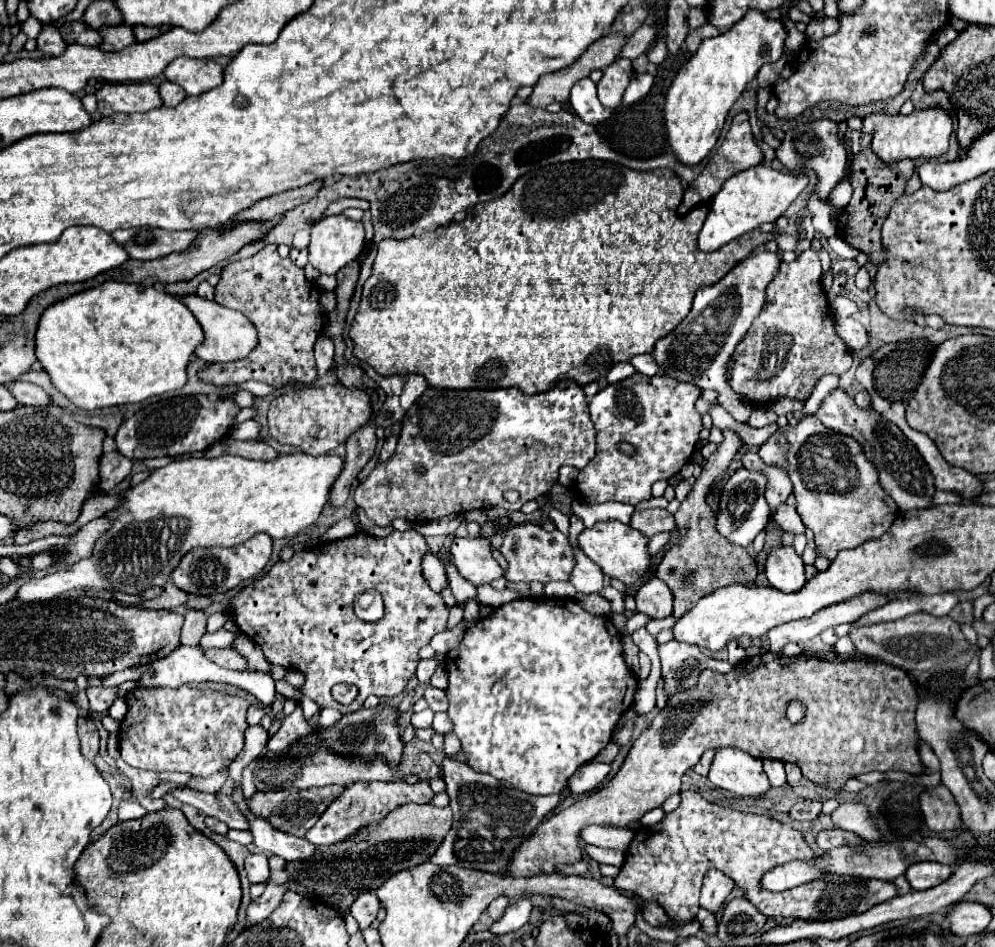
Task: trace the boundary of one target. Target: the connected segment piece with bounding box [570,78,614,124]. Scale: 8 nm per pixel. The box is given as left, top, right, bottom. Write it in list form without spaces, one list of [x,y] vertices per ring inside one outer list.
[[[582,78],[572,86],[570,106],[586,124],[604,122],[614,114],[614,110],[604,108],[600,104],[600,100],[596,96],[596,84],[590,78]]]

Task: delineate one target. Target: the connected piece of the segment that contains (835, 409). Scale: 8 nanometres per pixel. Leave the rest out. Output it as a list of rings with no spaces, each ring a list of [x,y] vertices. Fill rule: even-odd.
[[[834,390],[826,396],[824,404],[816,412],[816,418],[822,424],[826,424],[828,428],[832,428],[834,432],[848,434],[862,444],[866,458],[878,468],[880,484],[892,496],[892,500],[898,504],[900,512],[932,506],[932,498],[936,492],[932,472],[930,472],[928,464],[924,464],[924,458],[916,450],[916,446],[896,428],[896,424],[888,424],[888,420],[878,416],[872,408],[868,408],[868,410],[858,408],[854,398],[850,398],[842,390]]]

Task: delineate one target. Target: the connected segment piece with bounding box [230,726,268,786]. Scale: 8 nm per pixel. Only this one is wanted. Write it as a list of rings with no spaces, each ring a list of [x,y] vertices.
[[[248,726],[244,732],[244,750],[236,756],[236,760],[230,764],[230,778],[236,782],[236,786],[240,784],[240,774],[242,770],[254,760],[258,758],[258,754],[262,752],[262,748],[268,742],[268,732],[262,726]]]

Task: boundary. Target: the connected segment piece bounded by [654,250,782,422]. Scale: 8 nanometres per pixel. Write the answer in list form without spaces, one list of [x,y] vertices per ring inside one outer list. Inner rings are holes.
[[[768,250],[744,258],[720,282],[700,288],[696,292],[690,314],[682,320],[682,324],[678,324],[674,332],[656,342],[654,348],[654,358],[662,366],[664,374],[696,384],[700,390],[716,390],[716,402],[738,422],[746,422],[750,418],[752,404],[740,394],[732,392],[726,378],[726,364],[730,362],[736,344],[744,338],[754,318],[762,312],[766,286],[774,280],[780,264],[782,256]]]

